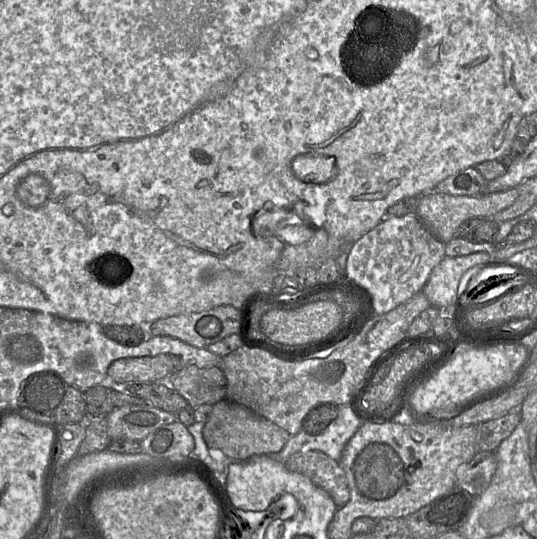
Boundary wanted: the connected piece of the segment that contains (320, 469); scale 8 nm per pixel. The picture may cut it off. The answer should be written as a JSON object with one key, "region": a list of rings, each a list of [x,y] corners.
{"region":[[[317,450],[296,452],[284,463],[285,467],[308,477],[316,486],[325,490],[337,508],[344,506],[350,491],[344,470],[339,462]]]}

